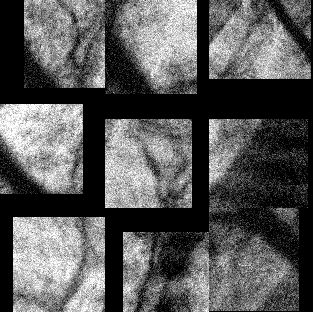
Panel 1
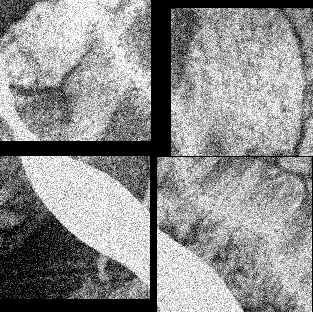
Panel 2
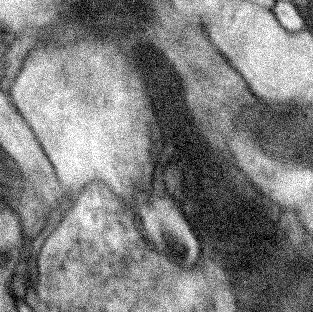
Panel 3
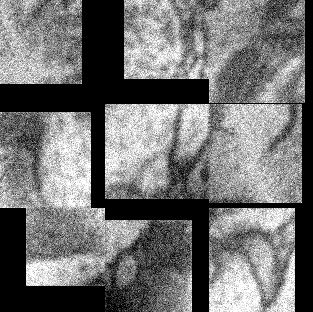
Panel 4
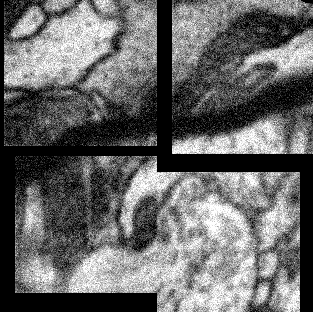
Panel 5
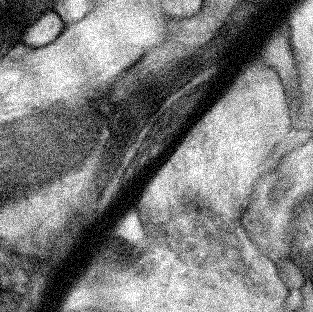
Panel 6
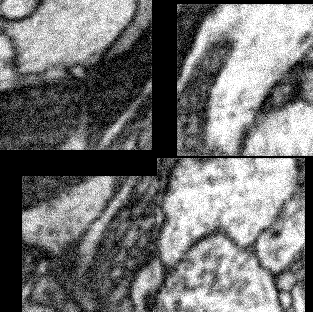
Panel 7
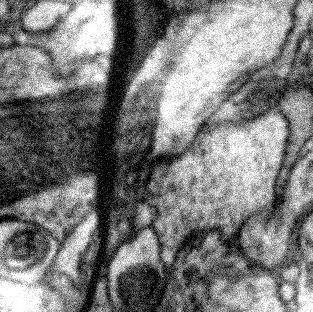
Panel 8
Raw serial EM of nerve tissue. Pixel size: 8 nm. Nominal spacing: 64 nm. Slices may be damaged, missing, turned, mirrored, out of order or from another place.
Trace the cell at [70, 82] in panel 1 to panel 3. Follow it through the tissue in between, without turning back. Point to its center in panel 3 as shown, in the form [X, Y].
[17, 285]

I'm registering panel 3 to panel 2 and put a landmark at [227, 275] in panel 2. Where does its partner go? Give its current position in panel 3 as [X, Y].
[111, 282]

